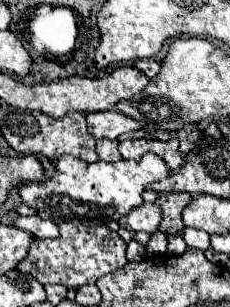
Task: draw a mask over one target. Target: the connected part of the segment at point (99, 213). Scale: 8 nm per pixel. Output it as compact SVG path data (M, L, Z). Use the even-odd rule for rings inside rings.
M146 154L140 160L118 160L104 162L98 160L88 164L74 156L62 156L54 160L54 174L40 182L28 182L18 188L22 202L32 208L40 218L50 218L52 222L106 222L120 220L132 208L140 206L142 192L148 184L166 180L168 166L156 154Z

